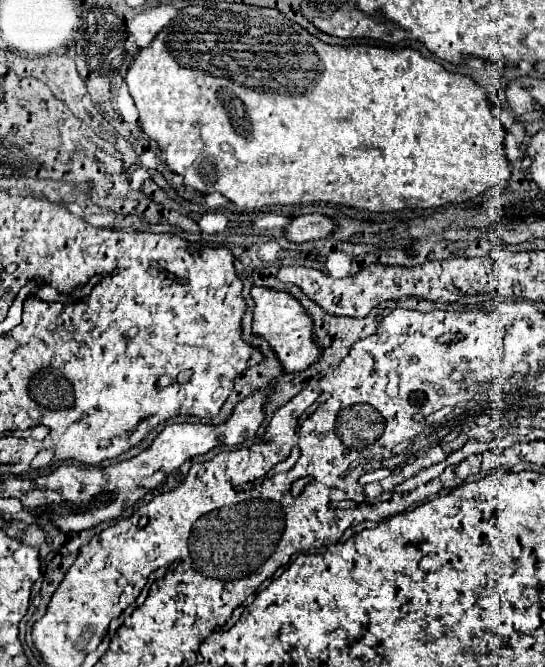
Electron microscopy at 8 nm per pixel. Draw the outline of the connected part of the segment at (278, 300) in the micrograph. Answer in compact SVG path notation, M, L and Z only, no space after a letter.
M253 286L251 298L255 300L253 334L259 334L269 340L285 372L301 372L319 360L321 350L319 350L319 344L315 344L315 338L311 332L311 316L303 312L303 306L299 304L299 300L295 300L287 292L265 288L265 286Z

